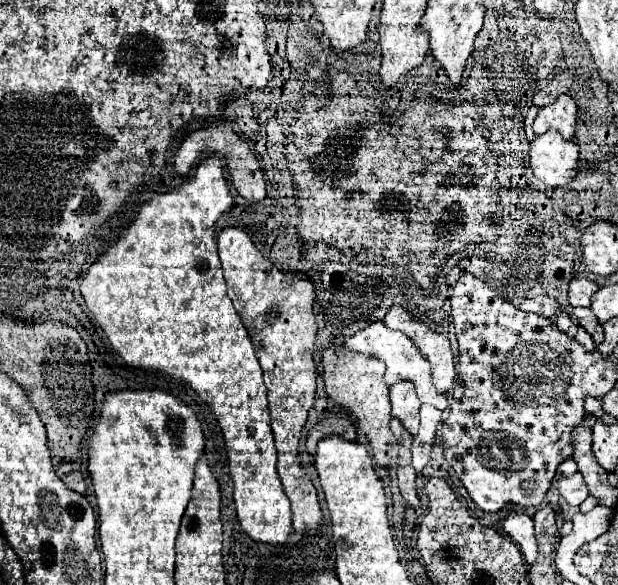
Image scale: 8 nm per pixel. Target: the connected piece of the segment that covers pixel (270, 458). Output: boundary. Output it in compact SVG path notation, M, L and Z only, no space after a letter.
M206 158L198 164L198 170L194 172L194 176L190 176L184 184L180 184L178 188L166 192L166 194L158 194L152 196L148 202L142 204L142 208L138 210L136 218L130 222L130 226L122 232L122 236L108 248L104 250L94 264L86 270L82 282L80 282L80 292L84 296L84 302L88 306L88 310L94 314L94 318L98 320L98 324L102 326L102 330L106 332L110 344L114 346L114 350L130 364L130 366L138 366L138 368L146 368L146 370L160 370L164 374L176 376L184 382L188 382L198 394L200 398L212 408L212 412L218 418L218 424L224 432L224 440L226 440L226 452L228 452L228 464L230 464L230 474L234 480L234 504L236 504L236 512L238 512L238 520L242 524L242 530L256 542L266 542L266 544L282 544L290 530L292 530L292 522L290 522L290 502L288 496L282 490L282 482L278 478L276 472L276 448L274 448L274 436L272 436L272 428L270 428L270 416L268 416L268 400L267 388L262 382L262 368L258 364L258 358L254 354L254 346L252 340L248 336L248 330L244 328L238 312L234 310L232 300L226 294L226 284L224 284L224 276L222 276L222 266L220 266L220 258L216 252L216 238L214 238L214 222L218 220L218 216L222 212L226 212L232 206L232 196L224 178L224 168L222 168L222 160L220 158Z

